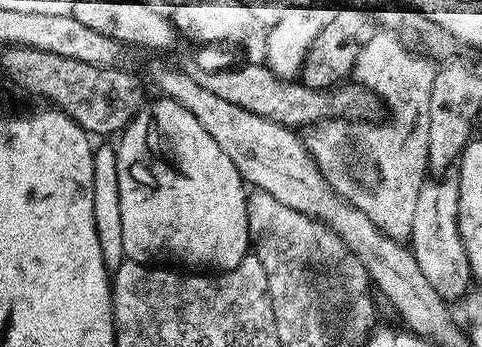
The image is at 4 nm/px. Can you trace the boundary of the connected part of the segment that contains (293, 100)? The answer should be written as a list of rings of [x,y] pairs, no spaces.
[[[246,62],[245,67],[225,67],[222,71],[204,71],[197,63],[184,64],[183,69],[203,89],[223,97],[223,101],[231,101],[231,105],[239,105],[239,109],[247,109],[247,113],[255,113],[259,117],[267,117],[271,121],[281,123],[284,127],[309,129],[326,121],[342,121],[341,119],[373,119],[378,118],[377,110],[383,104],[373,92],[360,85],[338,85],[327,91],[316,91],[304,87],[300,81],[277,79],[264,63]]]

